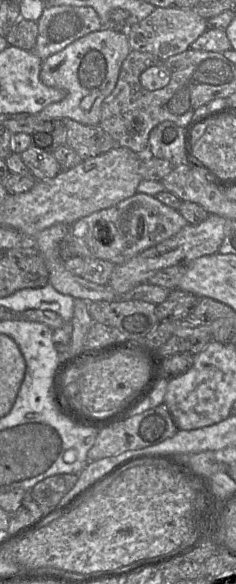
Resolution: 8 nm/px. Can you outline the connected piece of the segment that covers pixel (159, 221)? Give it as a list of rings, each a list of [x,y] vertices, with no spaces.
[[[135,193],[110,208],[94,212],[74,222],[69,226],[65,241],[68,242],[73,257],[97,258],[120,265],[174,236],[187,224],[187,220],[178,210],[163,204],[154,196]]]

